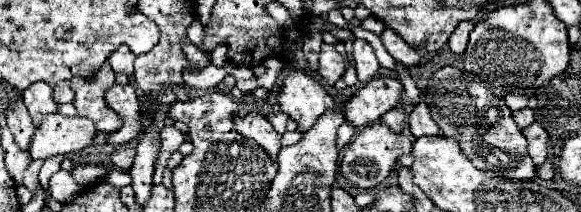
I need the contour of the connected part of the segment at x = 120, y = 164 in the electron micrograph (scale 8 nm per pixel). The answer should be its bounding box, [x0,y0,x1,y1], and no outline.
[110,147,134,171]

